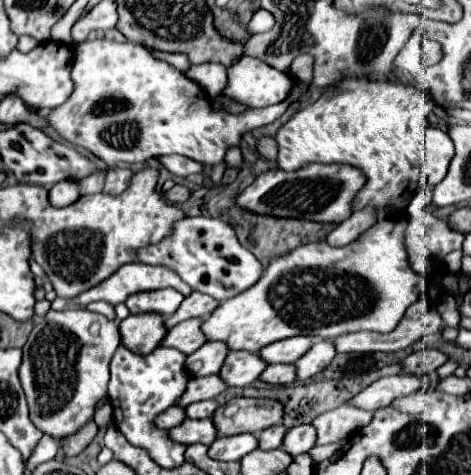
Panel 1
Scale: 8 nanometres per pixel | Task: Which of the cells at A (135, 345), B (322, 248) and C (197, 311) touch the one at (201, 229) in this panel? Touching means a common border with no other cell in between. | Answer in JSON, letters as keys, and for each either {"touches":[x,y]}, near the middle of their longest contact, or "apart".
{"A":"apart","B":{"touches":[245,289]},"C":{"touches":[208,294]}}

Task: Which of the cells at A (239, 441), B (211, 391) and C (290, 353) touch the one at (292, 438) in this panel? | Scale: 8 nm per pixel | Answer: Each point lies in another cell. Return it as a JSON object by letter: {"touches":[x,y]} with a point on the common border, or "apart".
{"A":"apart","B":"apart","C":"apart"}

